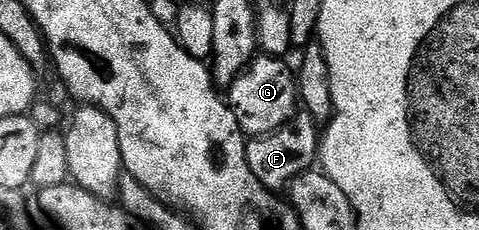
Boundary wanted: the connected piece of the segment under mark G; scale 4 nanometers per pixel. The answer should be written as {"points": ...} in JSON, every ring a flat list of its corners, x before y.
{"points":[[256,54,251,64,232,81,226,92,225,99,231,104,233,117,237,117,237,125,241,125,244,135,251,139,259,139,281,129,297,113,300,97,296,72,287,62,283,57]]}

